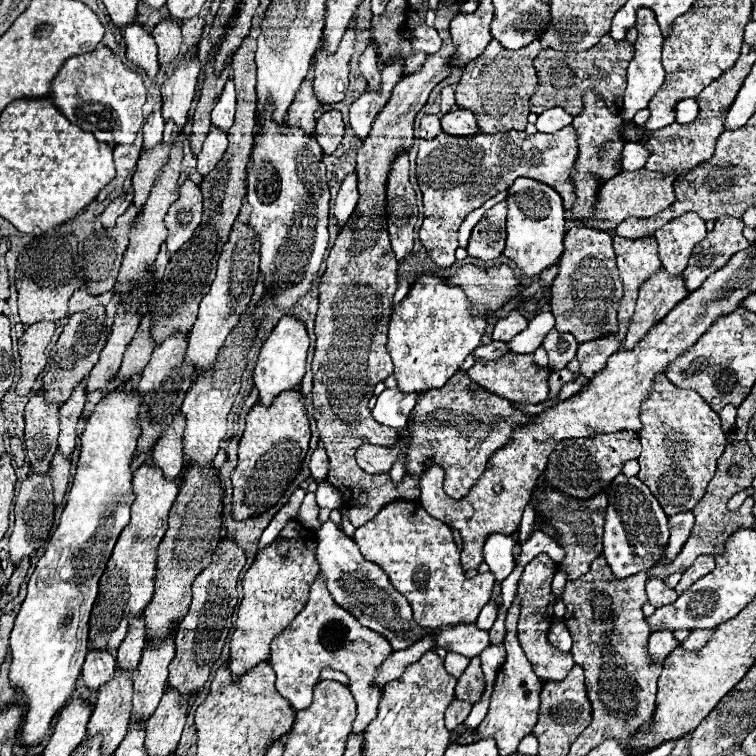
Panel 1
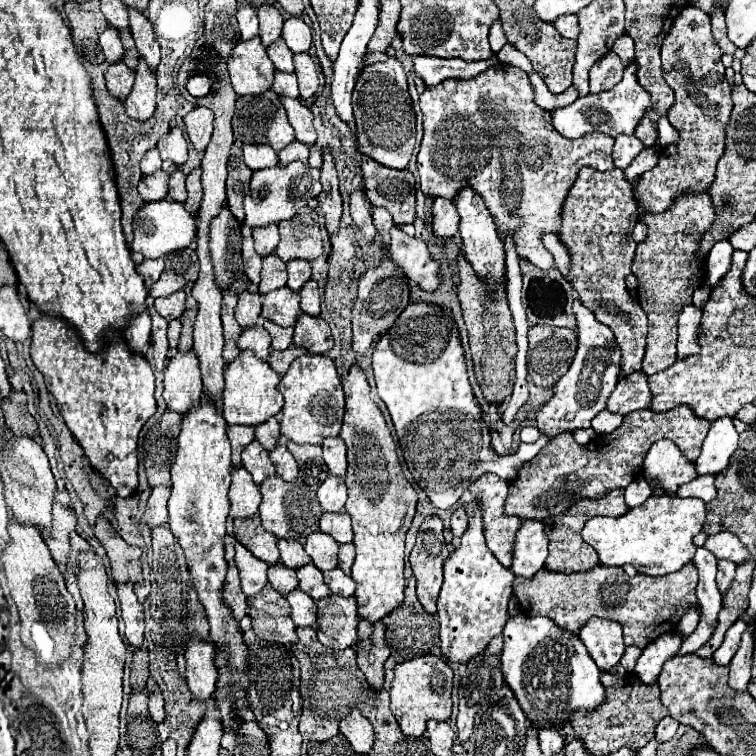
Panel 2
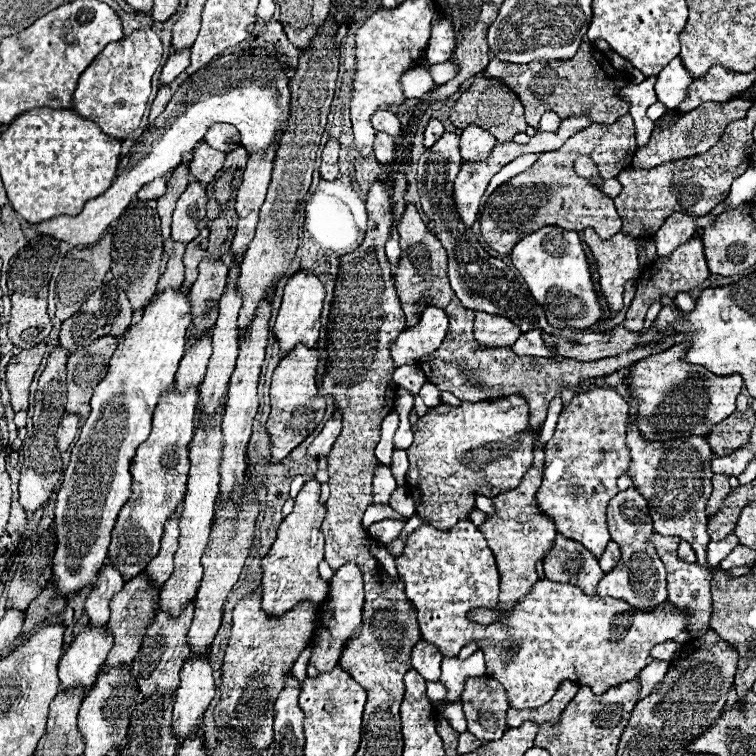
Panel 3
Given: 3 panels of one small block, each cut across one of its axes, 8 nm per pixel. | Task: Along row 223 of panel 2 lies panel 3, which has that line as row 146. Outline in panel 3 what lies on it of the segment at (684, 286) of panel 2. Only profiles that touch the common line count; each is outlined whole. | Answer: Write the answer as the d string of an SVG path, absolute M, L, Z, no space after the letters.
M732 98L726 104L702 104L700 108L686 112L686 116L680 116L680 120L676 120L676 124L670 124L668 128L656 128L652 132L650 142L634 154L632 168L654 168L654 166L670 162L670 160L682 160L682 158L690 158L690 156L708 152L720 140L720 136L724 134L724 128L732 120L744 118L750 106L752 106L750 100Z

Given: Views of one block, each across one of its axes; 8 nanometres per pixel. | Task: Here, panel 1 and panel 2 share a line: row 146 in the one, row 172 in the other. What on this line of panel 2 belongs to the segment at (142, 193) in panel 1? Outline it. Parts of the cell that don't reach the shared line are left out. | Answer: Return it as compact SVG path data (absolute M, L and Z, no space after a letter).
M160 170L160 172L154 172L152 176L144 176L140 180L138 192L144 198L144 202L156 202L156 200L166 198L166 194L168 194L168 176L170 176L168 170Z

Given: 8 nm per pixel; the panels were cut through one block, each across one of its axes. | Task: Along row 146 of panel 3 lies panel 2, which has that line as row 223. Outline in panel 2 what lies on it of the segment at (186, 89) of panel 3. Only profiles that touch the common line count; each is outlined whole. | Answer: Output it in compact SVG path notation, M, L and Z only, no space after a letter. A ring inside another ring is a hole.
M302 162L262 168L262 170L256 170L252 178L258 178L258 186L252 188L250 198L246 198L244 226L250 226L250 228L264 226L270 222L290 220L302 206L308 204L310 198L318 198L318 194L322 192L320 168L312 168L308 164L302 164ZM164 198L144 204L134 214L132 228L134 228L134 240L130 244L130 250L142 254L144 258L160 258L174 250L182 250L190 246L190 242L196 236L196 218L190 212L186 212L180 202Z

